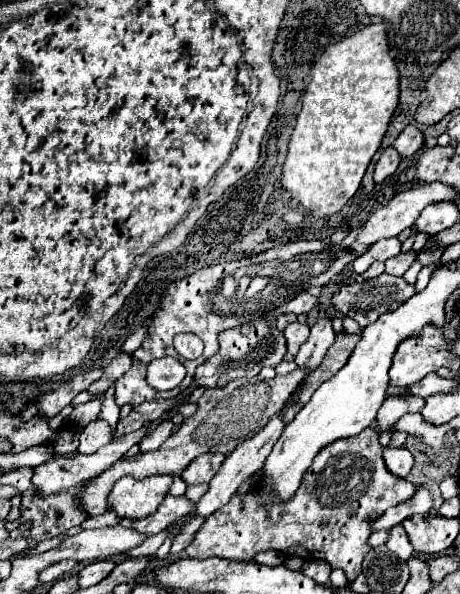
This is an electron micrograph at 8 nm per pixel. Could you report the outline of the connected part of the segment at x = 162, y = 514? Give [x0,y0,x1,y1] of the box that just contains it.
[132,495,192,535]

